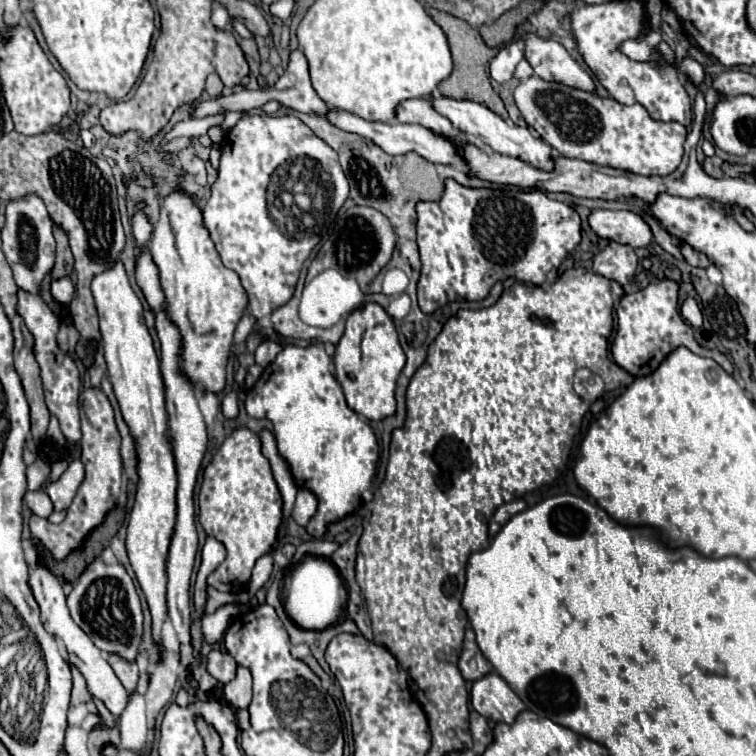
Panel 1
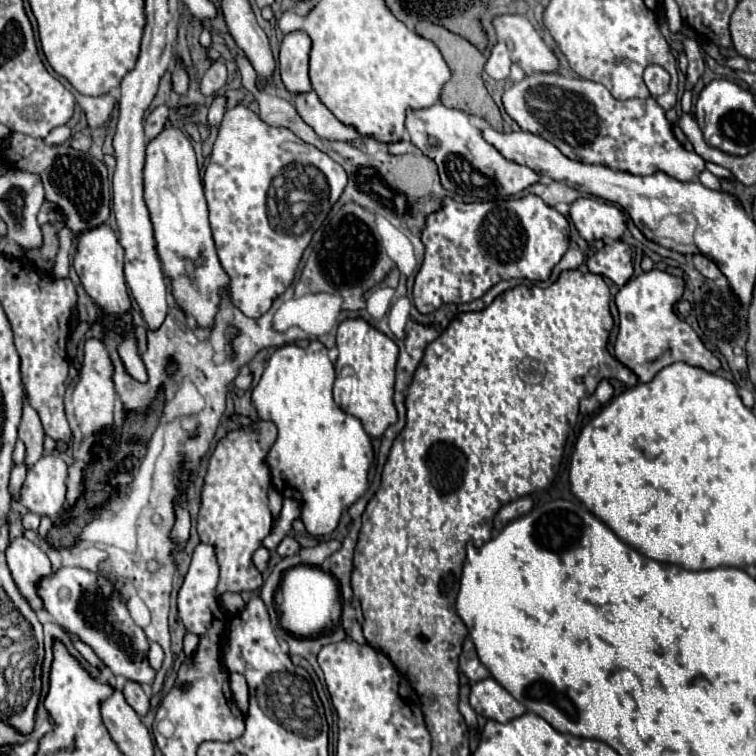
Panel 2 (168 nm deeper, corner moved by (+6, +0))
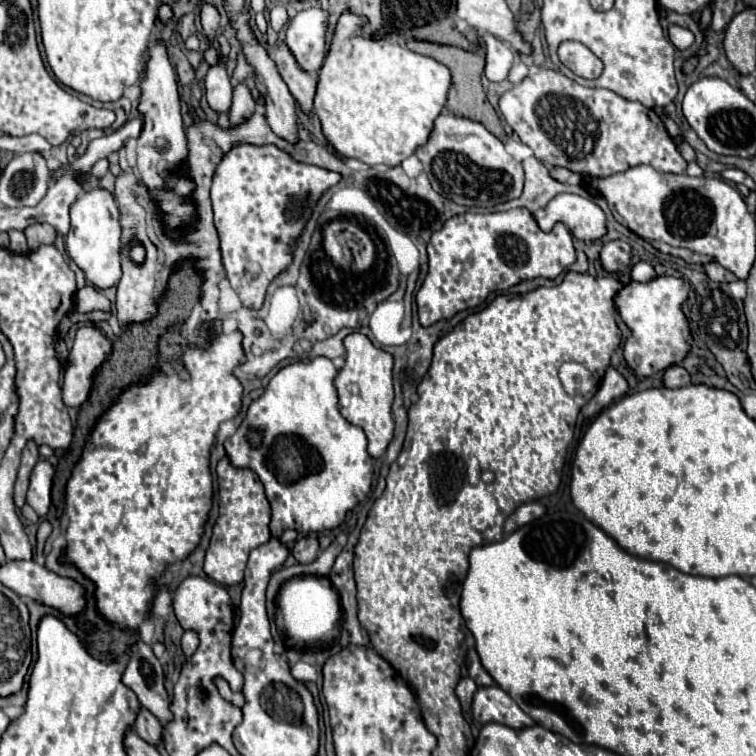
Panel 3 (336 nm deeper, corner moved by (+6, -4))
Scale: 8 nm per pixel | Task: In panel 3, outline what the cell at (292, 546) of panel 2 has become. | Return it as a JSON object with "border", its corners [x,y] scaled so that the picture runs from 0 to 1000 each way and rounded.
{"border":[[[415,706],[392,714],[389,728],[386,728],[389,738],[392,738],[397,746],[410,746],[410,743],[415,743],[418,735],[421,735],[421,730],[423,730],[423,720],[421,720],[421,712],[418,712]]]}

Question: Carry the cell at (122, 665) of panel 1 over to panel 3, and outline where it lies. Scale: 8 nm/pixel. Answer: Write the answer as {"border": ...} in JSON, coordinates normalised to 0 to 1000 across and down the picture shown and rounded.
{"border":[[[190,937],[185,939],[185,944],[180,950],[180,971],[201,987],[214,987],[214,958],[201,942],[196,942]]]}

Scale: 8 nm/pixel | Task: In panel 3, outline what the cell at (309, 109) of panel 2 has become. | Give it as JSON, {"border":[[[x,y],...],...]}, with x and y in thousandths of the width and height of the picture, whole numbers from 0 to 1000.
{"border":[[[376,53],[368,58],[360,79],[365,82],[365,90],[373,101],[373,106],[378,108],[384,124],[392,130],[392,135],[399,140],[402,148],[410,148],[415,122],[418,122],[418,103],[394,87],[386,66],[381,63],[381,58]]]}

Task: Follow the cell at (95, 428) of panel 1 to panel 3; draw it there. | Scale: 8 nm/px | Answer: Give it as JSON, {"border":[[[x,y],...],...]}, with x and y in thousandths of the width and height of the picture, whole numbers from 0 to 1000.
{"border":[[[124,429],[101,437],[98,458],[90,471],[90,484],[82,508],[87,537],[103,540],[108,532],[114,532],[122,513],[124,492],[143,474],[146,463],[146,450],[135,442],[132,434],[124,434]]]}

